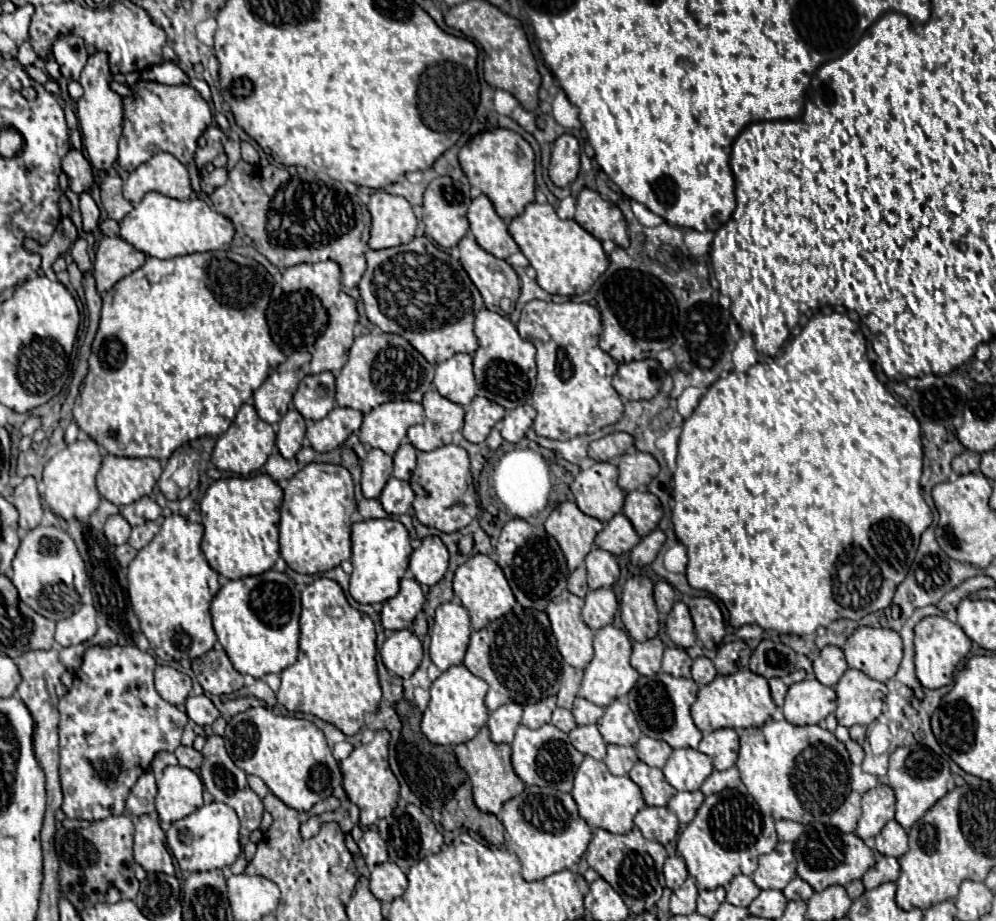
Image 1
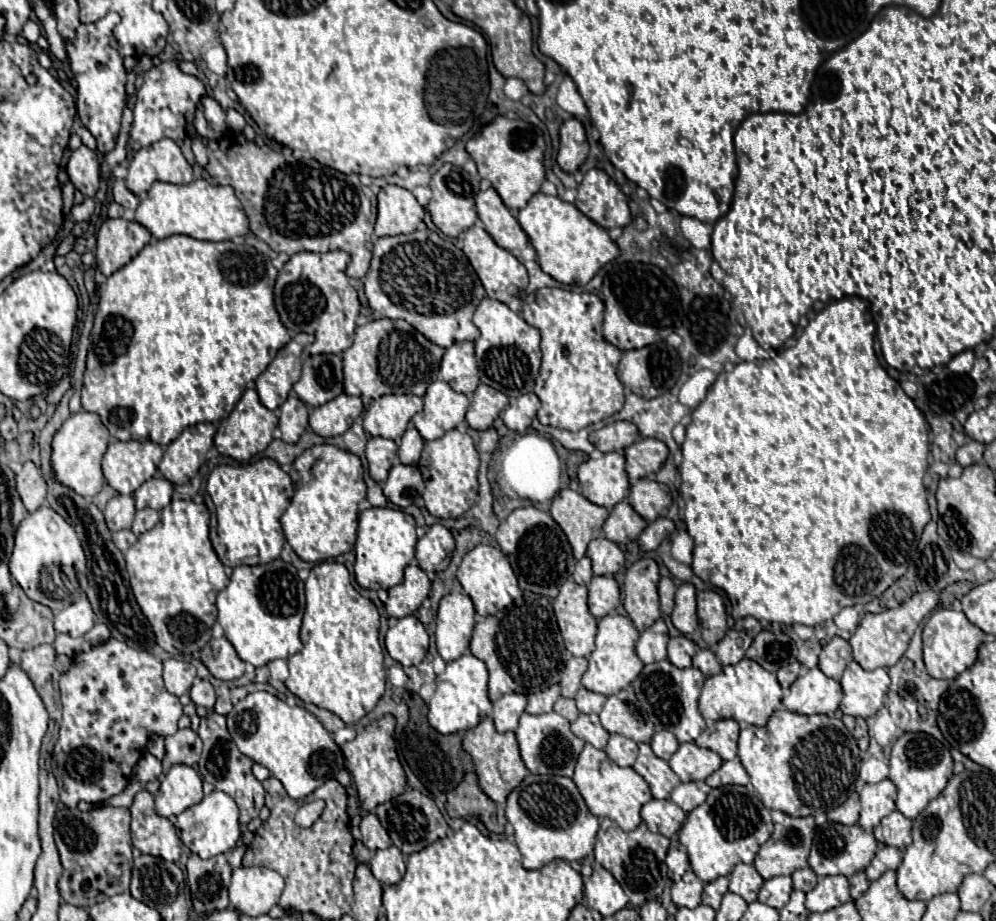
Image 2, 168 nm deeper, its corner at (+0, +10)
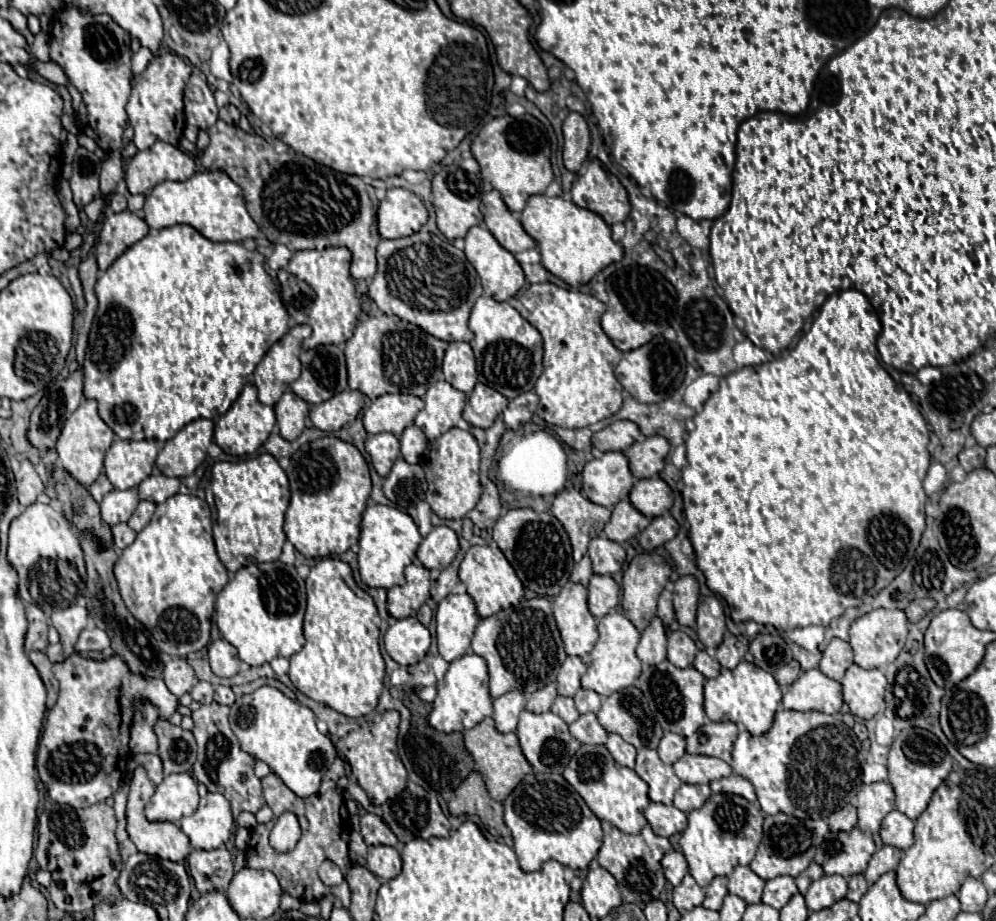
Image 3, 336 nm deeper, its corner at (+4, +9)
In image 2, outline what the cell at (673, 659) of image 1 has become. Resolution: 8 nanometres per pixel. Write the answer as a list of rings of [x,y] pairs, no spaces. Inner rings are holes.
[[[686,636],[670,638],[668,642],[668,660],[678,668],[688,668],[692,664],[692,656],[696,654],[696,644]]]

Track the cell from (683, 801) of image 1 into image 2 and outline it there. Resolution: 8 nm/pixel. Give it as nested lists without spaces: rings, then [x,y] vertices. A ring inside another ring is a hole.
[[[688,782],[688,784],[676,786],[674,792],[670,794],[670,800],[676,802],[684,812],[690,812],[706,800],[708,792],[710,792],[710,786],[706,782]]]

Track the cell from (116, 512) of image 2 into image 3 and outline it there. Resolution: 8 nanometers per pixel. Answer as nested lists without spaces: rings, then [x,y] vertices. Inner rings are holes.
[[[114,489],[108,495],[104,495],[100,509],[102,509],[102,519],[108,525],[116,525],[116,523],[124,523],[130,519],[130,515],[134,513],[134,509],[138,507],[138,491],[136,489]]]

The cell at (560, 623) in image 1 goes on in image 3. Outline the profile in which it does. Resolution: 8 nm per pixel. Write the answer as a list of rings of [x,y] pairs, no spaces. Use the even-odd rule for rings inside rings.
[[[566,583],[552,603],[554,619],[568,655],[588,657],[598,641],[596,619],[588,611],[588,591],[580,583]]]

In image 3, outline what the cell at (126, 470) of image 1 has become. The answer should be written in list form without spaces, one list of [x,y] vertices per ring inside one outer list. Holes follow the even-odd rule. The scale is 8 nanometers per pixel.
[[[116,439],[106,453],[104,469],[116,489],[130,489],[140,485],[154,469],[158,455],[156,441],[122,441]]]

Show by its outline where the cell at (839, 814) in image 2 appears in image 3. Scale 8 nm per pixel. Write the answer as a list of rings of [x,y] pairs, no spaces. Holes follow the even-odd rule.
[[[846,805],[838,811],[834,811],[834,815],[828,817],[828,825],[830,831],[850,831],[856,827],[856,809],[852,805]]]

